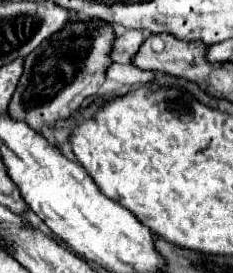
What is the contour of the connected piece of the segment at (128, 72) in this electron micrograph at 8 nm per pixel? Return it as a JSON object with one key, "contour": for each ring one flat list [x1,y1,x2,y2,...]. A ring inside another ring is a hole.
{"contour":[[111,64,107,70,107,78,117,80,121,84,137,86,137,84,147,84,149,80,155,80,155,74,149,70,139,70,135,64]]}

